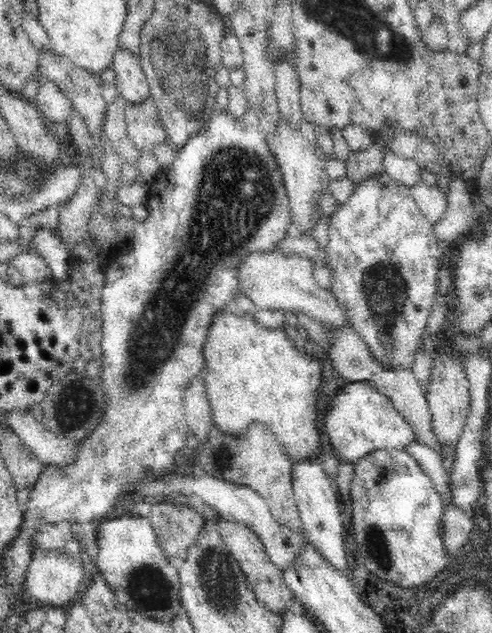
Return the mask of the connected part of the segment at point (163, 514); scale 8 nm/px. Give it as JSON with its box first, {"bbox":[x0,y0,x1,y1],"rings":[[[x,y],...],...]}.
{"bbox":[150,499,213,563],"rings":[[[161,499],[159,504],[153,504],[150,521],[155,527],[159,543],[165,549],[165,553],[177,563],[187,558],[191,547],[199,543],[199,536],[202,534],[203,528],[208,524],[210,516],[213,516],[212,512],[199,514],[199,512],[189,509],[185,505],[176,506]]]}

